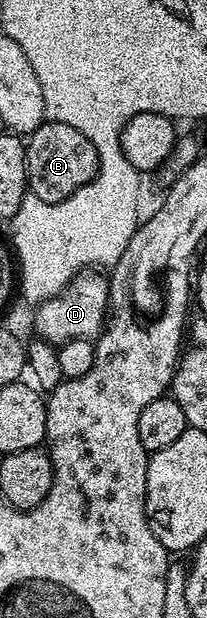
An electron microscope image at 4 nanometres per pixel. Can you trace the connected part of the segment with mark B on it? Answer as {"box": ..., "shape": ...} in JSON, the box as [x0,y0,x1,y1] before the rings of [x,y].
{"box":[26,120,98,201],"shape":[[[45,120],[41,127],[34,133],[29,134],[26,146],[26,179],[28,189],[33,196],[45,201],[63,201],[68,199],[80,187],[84,187],[92,181],[98,173],[98,152],[96,147],[76,127],[68,127],[68,123]]]}

